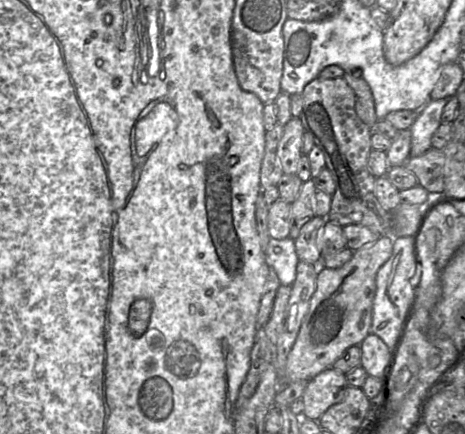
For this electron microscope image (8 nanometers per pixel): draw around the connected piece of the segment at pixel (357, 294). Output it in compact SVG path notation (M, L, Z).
M392 235L380 236L370 245L354 251L352 258L340 268L319 266L309 310L287 356L281 384L309 381L332 367L347 348L360 345L370 334L372 304L376 292L375 278L379 268L392 254L393 239Z

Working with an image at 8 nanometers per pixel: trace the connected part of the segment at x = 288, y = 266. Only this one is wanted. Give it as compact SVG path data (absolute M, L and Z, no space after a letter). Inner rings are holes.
M290 237L270 238L265 254L269 267L276 272L280 284L291 286L295 281L299 262L295 241Z

